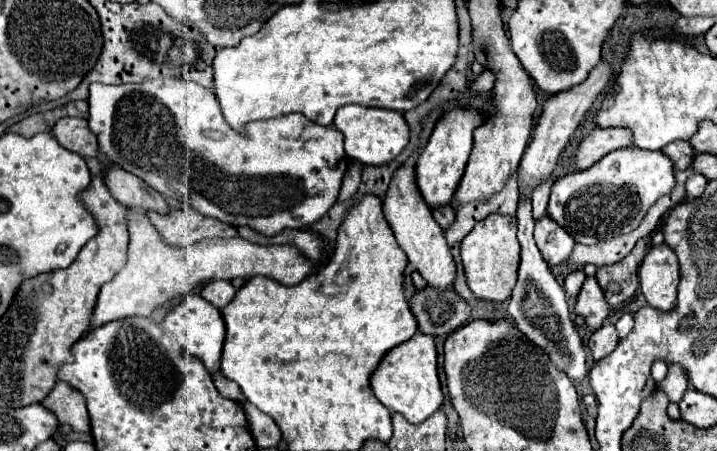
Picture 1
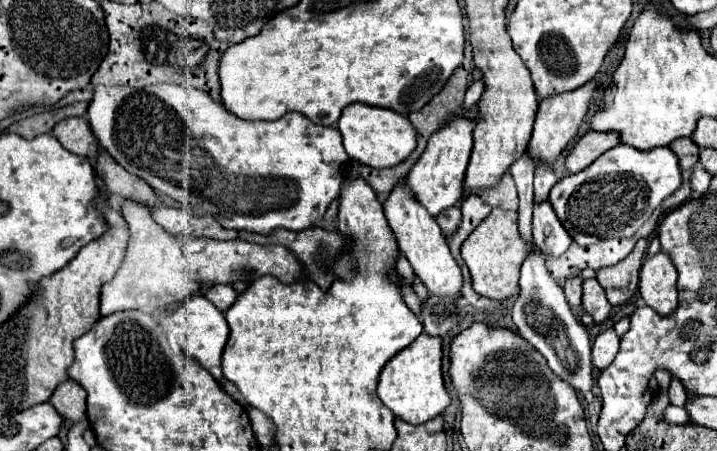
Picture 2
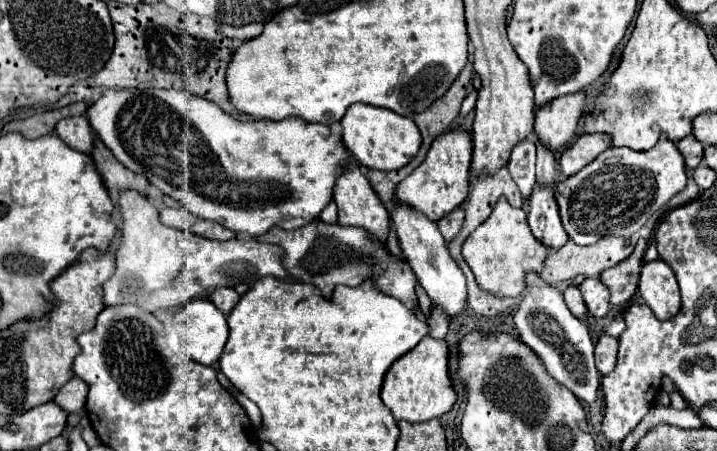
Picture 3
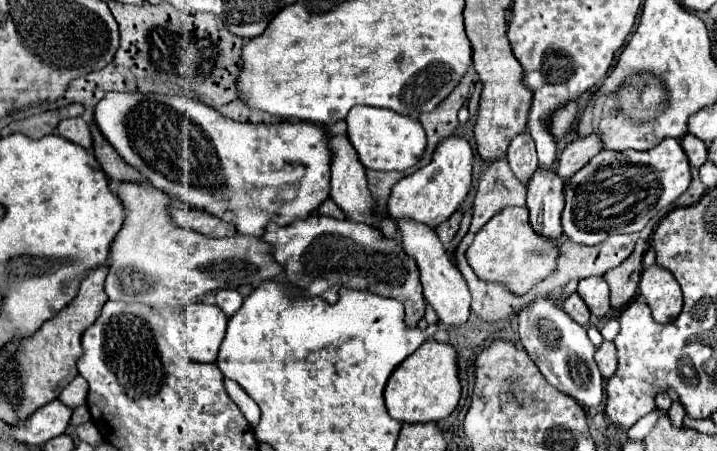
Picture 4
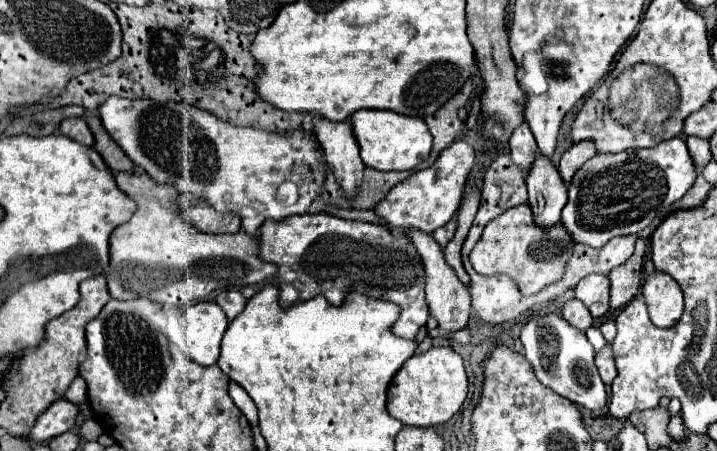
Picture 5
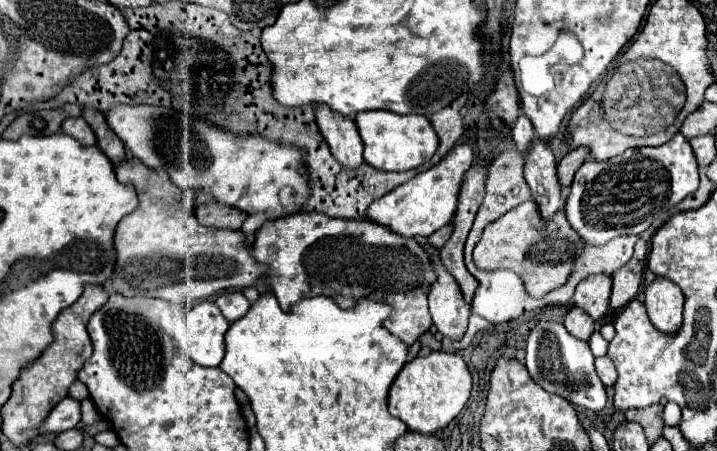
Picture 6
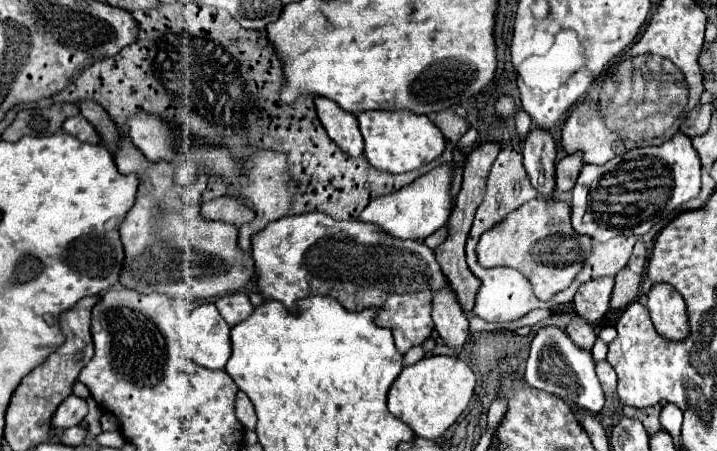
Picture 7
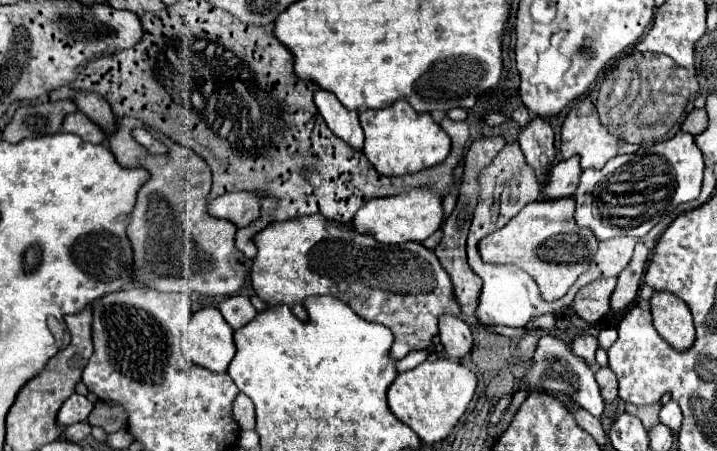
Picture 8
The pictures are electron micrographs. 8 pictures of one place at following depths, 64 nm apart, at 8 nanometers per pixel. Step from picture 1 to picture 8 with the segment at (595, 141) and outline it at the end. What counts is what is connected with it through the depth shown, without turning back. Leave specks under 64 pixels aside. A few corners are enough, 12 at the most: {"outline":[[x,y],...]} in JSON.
{"outline":[[578,156],[548,172],[544,200],[572,196],[580,182]]}

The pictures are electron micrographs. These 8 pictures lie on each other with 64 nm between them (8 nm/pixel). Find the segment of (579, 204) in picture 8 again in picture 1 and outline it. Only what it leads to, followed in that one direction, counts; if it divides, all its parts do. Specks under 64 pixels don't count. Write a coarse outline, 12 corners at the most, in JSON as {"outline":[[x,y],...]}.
{"outline":[[618,148],[558,178],[548,214],[578,244],[636,230],[674,184],[664,152]]}

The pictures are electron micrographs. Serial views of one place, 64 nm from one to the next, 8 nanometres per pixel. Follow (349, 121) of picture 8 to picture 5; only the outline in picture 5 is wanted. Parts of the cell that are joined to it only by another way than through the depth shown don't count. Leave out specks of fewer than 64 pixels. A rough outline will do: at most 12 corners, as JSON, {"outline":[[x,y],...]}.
{"outline":[[316,116],[314,132],[344,194],[364,162],[348,122]]}

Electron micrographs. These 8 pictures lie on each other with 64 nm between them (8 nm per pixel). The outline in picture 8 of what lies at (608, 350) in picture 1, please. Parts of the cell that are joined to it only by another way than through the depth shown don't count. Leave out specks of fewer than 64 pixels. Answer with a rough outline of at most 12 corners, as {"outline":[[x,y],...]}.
{"outline":[[610,368],[596,370],[606,406],[618,398],[618,382]]}

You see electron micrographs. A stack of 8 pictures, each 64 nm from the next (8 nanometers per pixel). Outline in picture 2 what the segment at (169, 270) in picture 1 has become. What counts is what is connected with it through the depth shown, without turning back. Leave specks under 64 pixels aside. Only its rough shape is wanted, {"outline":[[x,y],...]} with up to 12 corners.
{"outline":[[122,200],[130,240],[100,316],[150,314],[264,274],[290,284],[280,244],[172,236]]}

